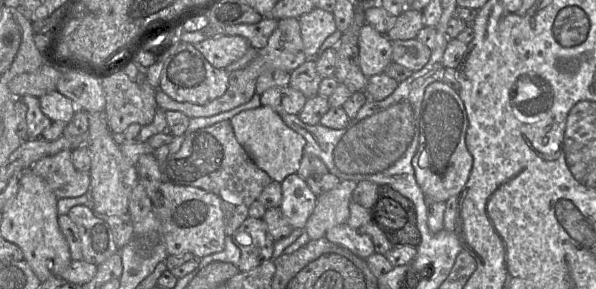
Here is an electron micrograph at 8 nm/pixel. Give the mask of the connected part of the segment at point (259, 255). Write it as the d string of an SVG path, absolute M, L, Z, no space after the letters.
M248 217L234 233L233 241L241 251L239 271L247 272L273 260L275 241L262 218Z

